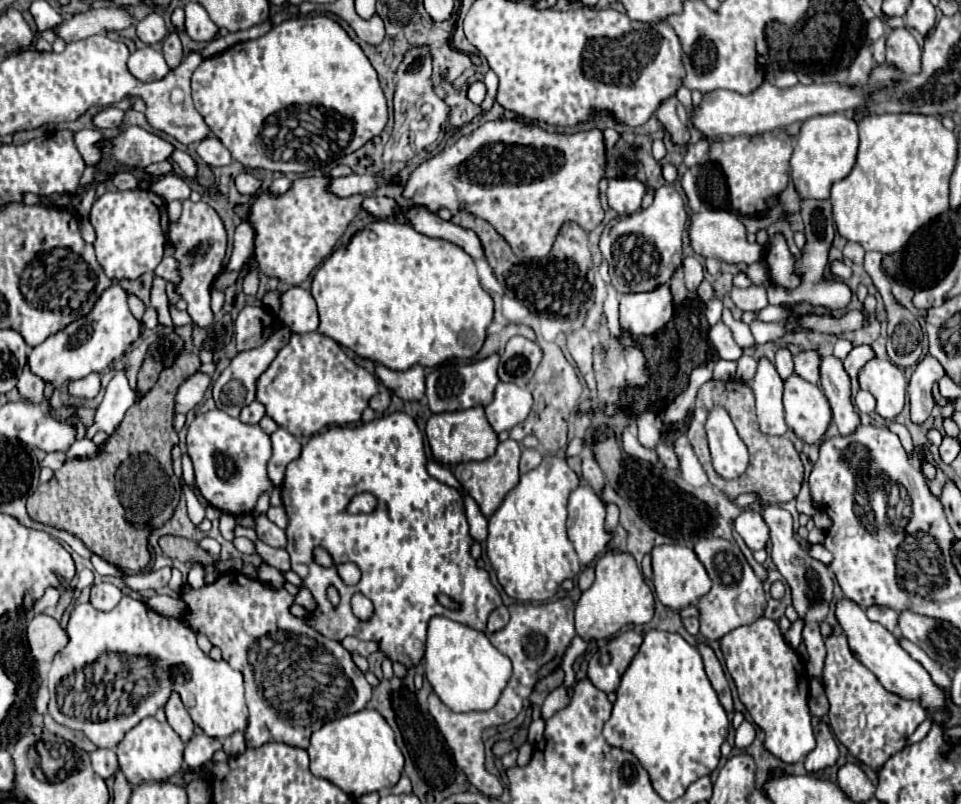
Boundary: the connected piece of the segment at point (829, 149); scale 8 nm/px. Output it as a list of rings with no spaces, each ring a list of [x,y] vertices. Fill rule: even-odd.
[[[845,114],[813,116],[803,122],[791,156],[791,178],[801,200],[827,200],[835,182],[843,180],[855,166],[857,156],[857,124]]]

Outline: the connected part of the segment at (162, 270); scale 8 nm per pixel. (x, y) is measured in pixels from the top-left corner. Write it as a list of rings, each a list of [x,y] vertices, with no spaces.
[[[167,240],[165,244],[165,254],[159,264],[159,274],[171,284],[179,284],[179,262],[175,260],[175,246],[171,240]]]

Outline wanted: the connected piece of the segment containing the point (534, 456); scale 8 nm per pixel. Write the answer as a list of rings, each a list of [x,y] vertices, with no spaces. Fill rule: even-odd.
[[[525,448],[523,454],[521,454],[521,462],[519,462],[521,474],[525,474],[525,472],[537,468],[537,466],[541,464],[541,458],[543,458],[543,456],[541,456],[539,450],[535,450],[535,448]]]

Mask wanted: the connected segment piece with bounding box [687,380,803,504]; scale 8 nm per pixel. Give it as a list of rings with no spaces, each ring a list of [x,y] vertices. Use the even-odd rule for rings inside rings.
[[[709,380],[707,384],[703,384],[699,388],[697,394],[697,402],[695,402],[695,410],[691,412],[691,420],[689,420],[689,430],[687,436],[695,448],[695,454],[699,456],[699,462],[703,466],[703,470],[709,476],[709,482],[717,488],[721,488],[725,492],[725,496],[735,498],[739,494],[747,494],[753,492],[757,494],[763,502],[769,504],[783,504],[783,502],[791,502],[801,488],[803,482],[803,464],[799,458],[799,452],[795,450],[795,446],[791,444],[789,438],[777,438],[777,436],[769,436],[763,434],[757,426],[757,416],[755,416],[755,398],[753,398],[753,390],[745,384],[745,382],[737,382],[737,380],[729,380],[729,382],[717,382],[717,380]],[[713,406],[723,406],[735,428],[739,430],[741,440],[747,444],[749,448],[749,468],[745,470],[743,476],[735,478],[735,480],[725,480],[721,478],[713,466],[711,466],[711,456],[709,456],[709,446],[707,446],[707,434],[705,434],[705,420],[707,414]]]

